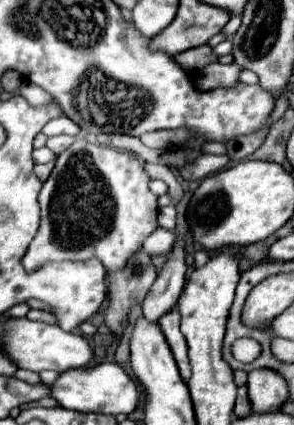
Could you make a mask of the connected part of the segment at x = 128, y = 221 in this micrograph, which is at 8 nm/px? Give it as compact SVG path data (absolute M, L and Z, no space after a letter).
M77 135L75 143L57 157L55 169L39 193L39 205L41 225L23 257L23 267L27 271L37 271L49 261L87 261L97 257L107 273L115 273L127 265L143 247L143 241L157 229L157 195L149 191L149 177L135 155L95 145L87 141L85 135Z

